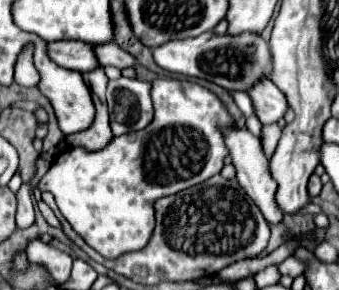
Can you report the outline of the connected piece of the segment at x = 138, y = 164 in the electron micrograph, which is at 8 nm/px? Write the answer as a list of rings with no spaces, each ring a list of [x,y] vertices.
[[[155,79],[151,97],[155,117],[143,131],[115,137],[103,151],[91,153],[81,147],[65,149],[65,153],[51,163],[51,169],[37,183],[39,191],[53,193],[63,217],[89,243],[89,247],[99,251],[105,259],[119,259],[125,253],[143,249],[155,229],[153,203],[161,197],[175,195],[187,187],[207,181],[221,171],[223,159],[227,157],[227,147],[219,135],[219,127],[233,125],[233,119],[211,91],[185,79]]]

